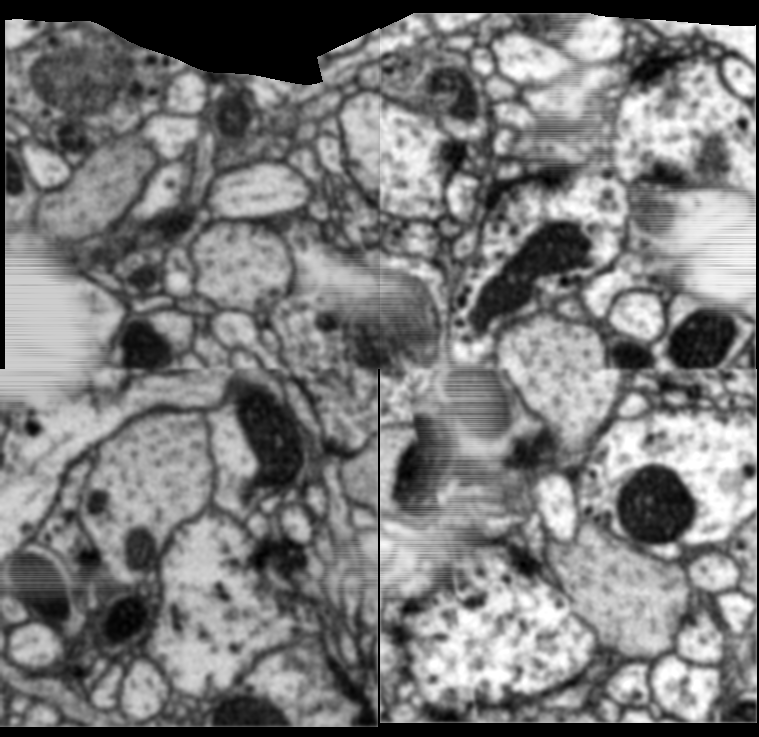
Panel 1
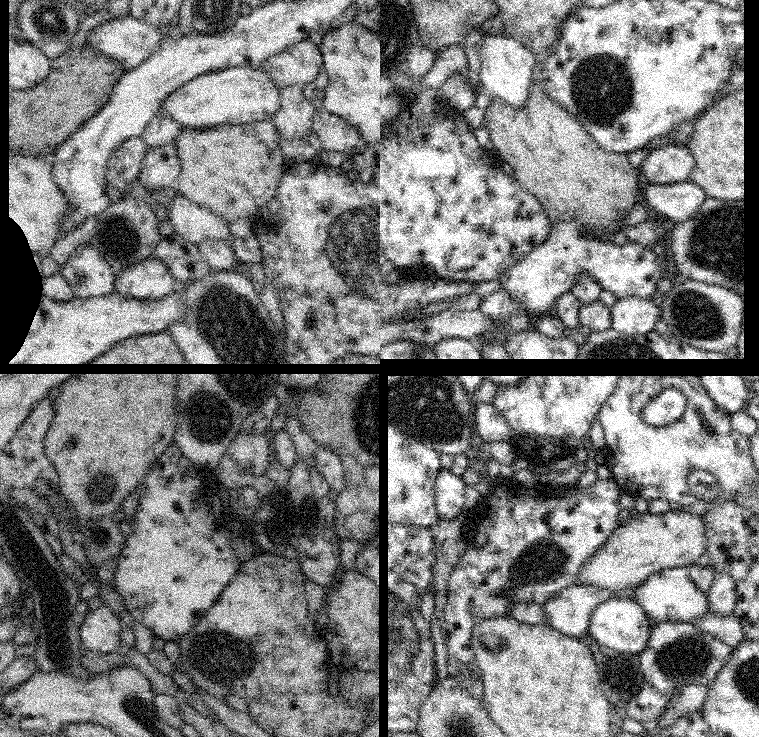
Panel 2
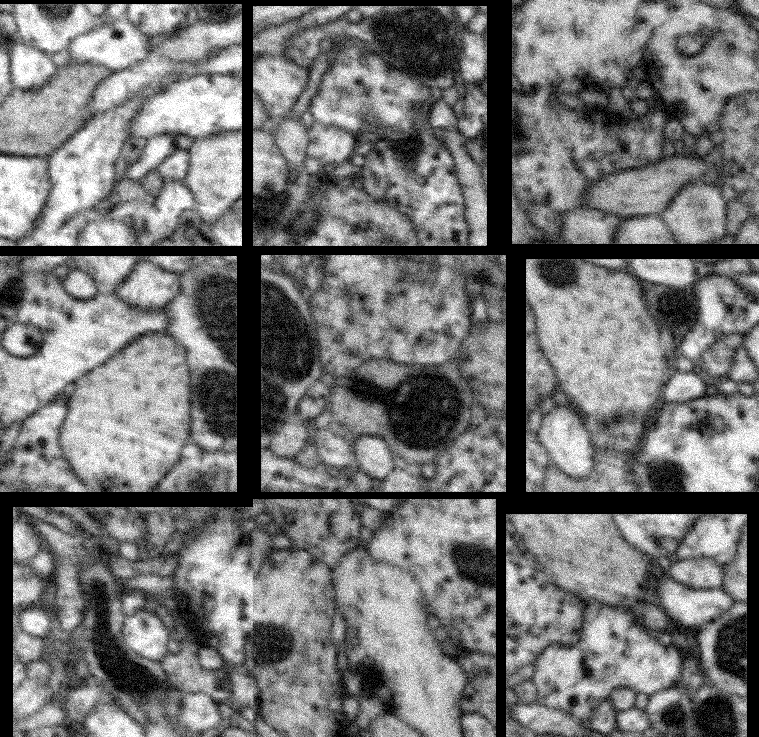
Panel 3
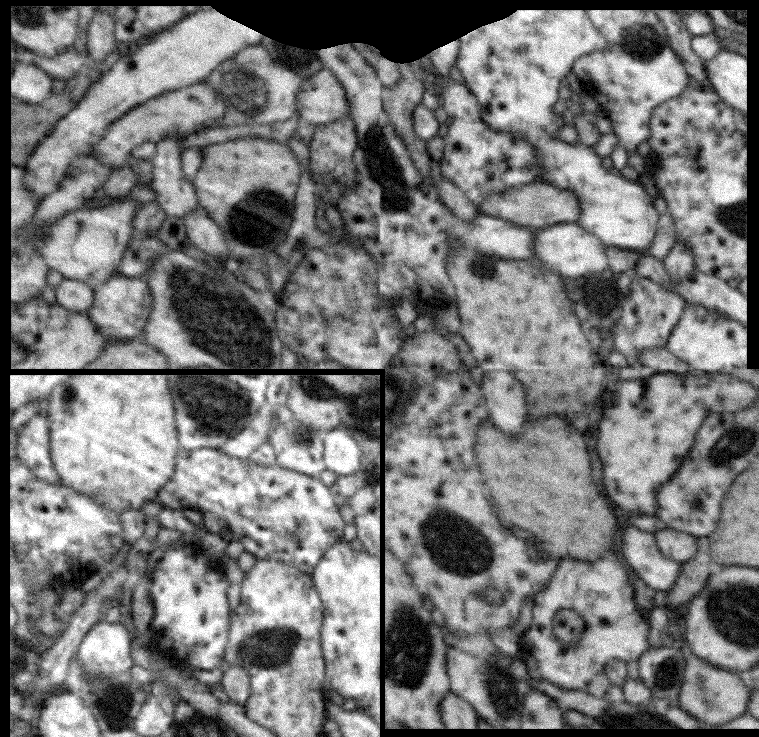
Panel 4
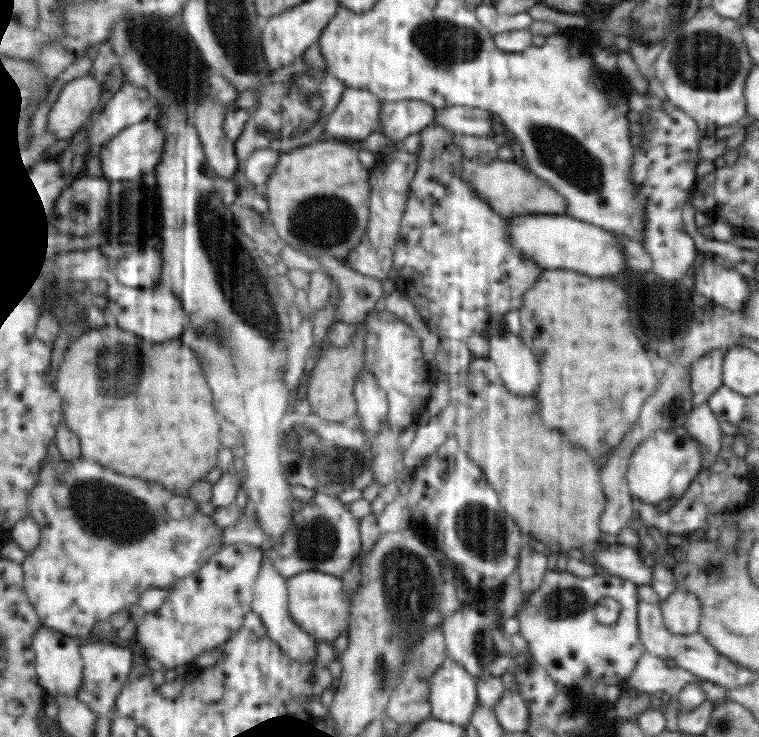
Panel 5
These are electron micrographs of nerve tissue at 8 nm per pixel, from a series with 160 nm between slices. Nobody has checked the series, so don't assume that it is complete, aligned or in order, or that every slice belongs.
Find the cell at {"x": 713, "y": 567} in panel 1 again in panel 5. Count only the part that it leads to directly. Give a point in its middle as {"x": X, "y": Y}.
{"x": 682, "y": 612}

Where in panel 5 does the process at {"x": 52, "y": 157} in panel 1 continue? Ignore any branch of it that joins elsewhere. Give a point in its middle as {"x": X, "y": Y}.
{"x": 75, "y": 106}

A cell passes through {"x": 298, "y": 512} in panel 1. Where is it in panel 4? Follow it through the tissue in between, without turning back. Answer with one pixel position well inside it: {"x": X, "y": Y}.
{"x": 259, "y": 432}

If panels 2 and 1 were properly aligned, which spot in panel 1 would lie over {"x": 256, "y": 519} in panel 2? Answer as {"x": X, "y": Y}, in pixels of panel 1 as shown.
{"x": 291, "y": 583}

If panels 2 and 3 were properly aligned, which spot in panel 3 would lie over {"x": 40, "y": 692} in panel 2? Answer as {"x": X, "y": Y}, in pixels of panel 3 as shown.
{"x": 83, "y": 687}

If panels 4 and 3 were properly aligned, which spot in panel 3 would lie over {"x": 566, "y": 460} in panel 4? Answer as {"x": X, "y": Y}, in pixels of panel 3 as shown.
{"x": 616, "y": 481}

